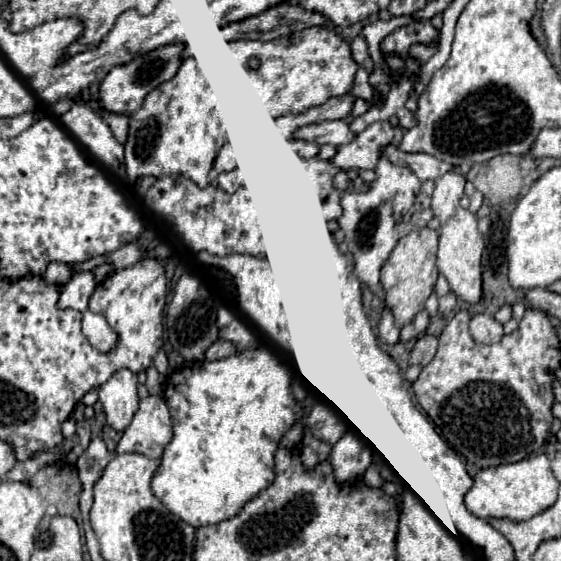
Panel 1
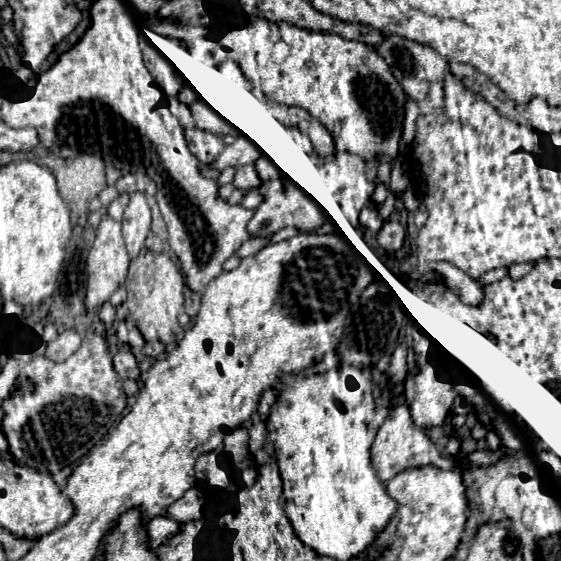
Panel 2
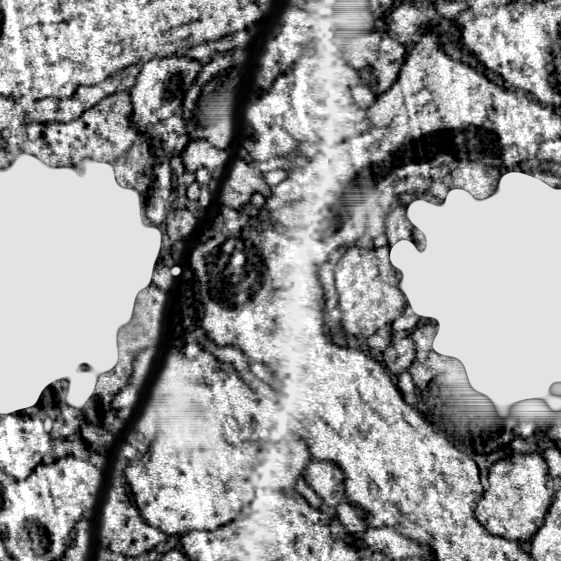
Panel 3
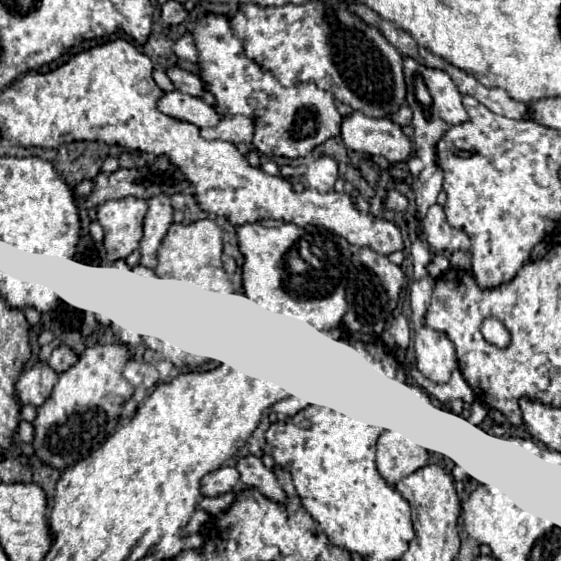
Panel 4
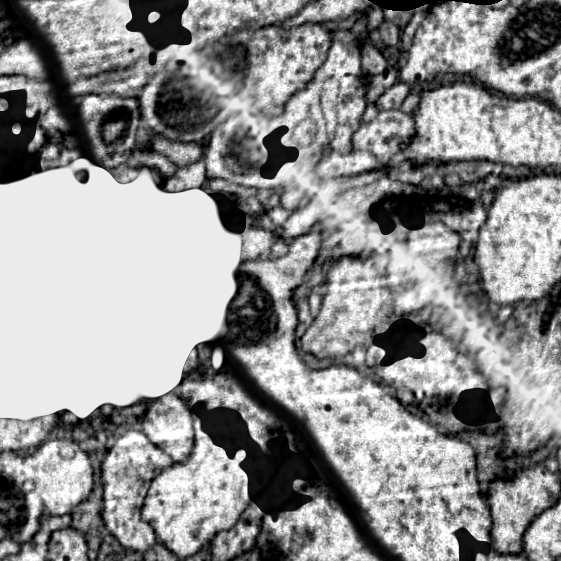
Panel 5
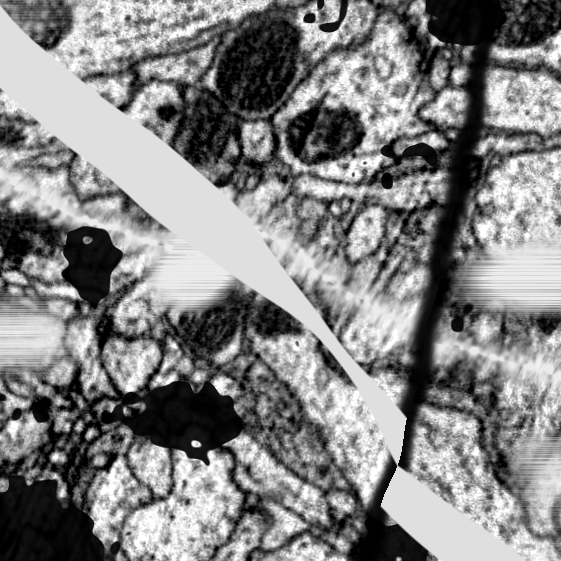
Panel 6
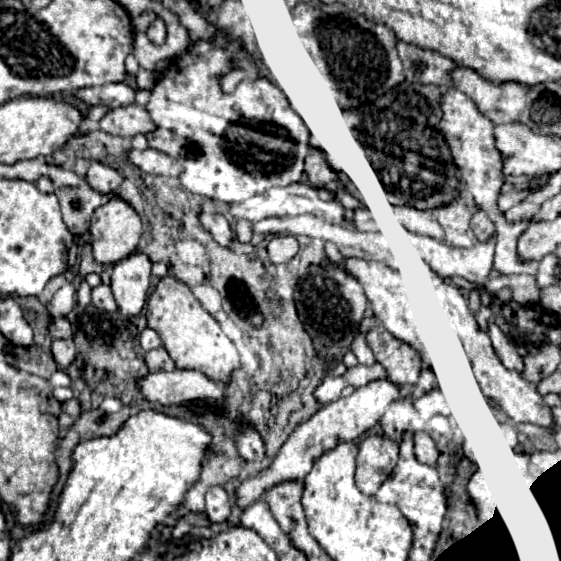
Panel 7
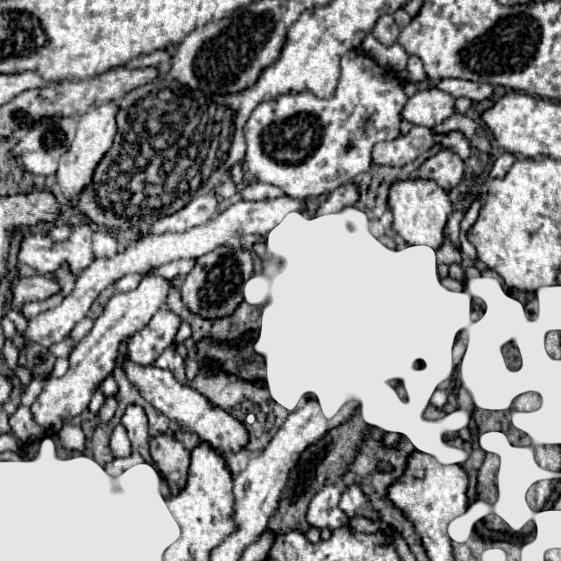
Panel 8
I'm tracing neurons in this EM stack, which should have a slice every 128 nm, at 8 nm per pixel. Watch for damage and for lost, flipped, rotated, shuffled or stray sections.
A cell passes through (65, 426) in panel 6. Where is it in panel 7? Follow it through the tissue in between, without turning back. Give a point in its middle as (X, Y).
(436, 402)

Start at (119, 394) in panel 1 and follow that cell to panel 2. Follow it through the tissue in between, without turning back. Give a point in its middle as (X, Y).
(435, 397)

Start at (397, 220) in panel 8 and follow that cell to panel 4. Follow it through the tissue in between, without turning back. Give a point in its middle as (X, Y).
(123, 217)

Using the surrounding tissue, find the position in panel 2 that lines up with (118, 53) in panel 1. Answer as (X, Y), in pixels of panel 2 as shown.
(418, 23)

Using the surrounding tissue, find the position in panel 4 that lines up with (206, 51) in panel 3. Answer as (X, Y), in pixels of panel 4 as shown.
(390, 31)

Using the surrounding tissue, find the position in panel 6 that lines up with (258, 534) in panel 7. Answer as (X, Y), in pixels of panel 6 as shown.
(289, 545)

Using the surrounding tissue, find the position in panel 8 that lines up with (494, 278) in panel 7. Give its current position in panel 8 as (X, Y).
(75, 282)

